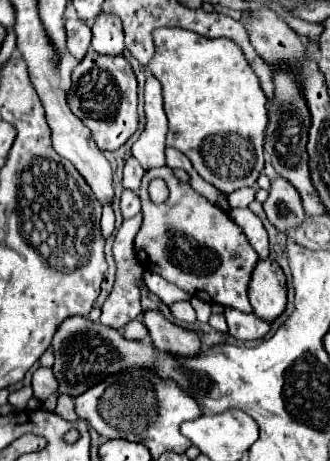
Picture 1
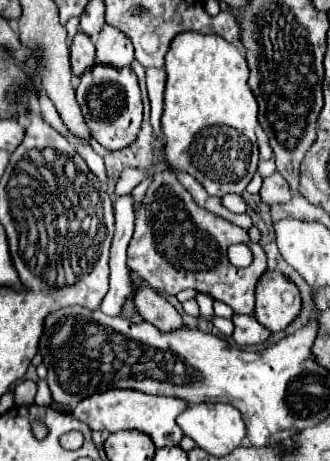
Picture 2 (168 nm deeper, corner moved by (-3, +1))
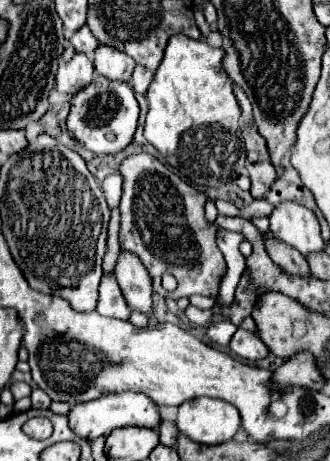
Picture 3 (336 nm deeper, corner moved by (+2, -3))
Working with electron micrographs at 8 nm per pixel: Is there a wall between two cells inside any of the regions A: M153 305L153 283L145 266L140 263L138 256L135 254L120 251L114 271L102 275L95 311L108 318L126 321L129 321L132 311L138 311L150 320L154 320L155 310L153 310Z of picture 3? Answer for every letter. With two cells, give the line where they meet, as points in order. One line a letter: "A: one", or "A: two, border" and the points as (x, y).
A: two, border (114, 271), (116, 282), (125, 299), (125, 303), (133, 310)

